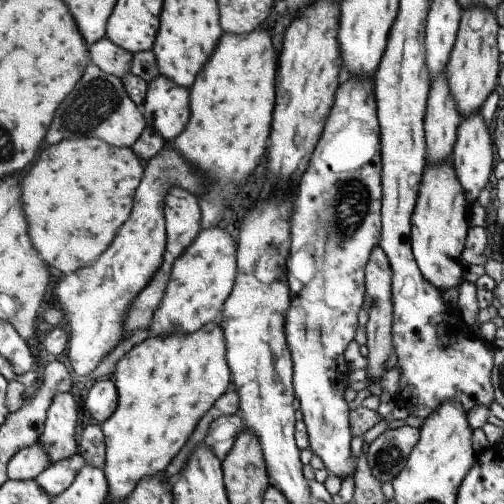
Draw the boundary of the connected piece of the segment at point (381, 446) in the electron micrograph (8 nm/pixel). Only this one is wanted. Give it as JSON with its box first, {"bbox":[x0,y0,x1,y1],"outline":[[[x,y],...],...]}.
{"bbox":[365,425,419,483],"outline":[[[407,425],[385,430],[367,446],[365,459],[369,472],[380,483],[390,482],[405,466],[417,440],[419,430]]]}

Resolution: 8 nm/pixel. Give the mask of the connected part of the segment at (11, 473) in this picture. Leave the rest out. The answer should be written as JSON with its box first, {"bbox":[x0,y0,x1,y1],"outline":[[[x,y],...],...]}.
{"bbox":[7,442,49,481],"outline":[[[33,442],[27,448],[21,448],[7,462],[7,479],[15,481],[34,480],[39,472],[48,468],[49,458],[39,442]]]}

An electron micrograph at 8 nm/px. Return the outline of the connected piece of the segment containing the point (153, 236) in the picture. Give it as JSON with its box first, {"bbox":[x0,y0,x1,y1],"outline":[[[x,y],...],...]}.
{"bbox":[53,143,203,375],"outline":[[[165,143],[164,147],[147,160],[143,177],[135,188],[131,216],[119,228],[117,236],[89,266],[59,275],[53,286],[53,296],[63,312],[62,325],[67,332],[67,360],[73,375],[91,374],[115,346],[121,343],[123,318],[131,300],[149,284],[163,262],[166,233],[163,218],[163,198],[167,188],[181,186],[193,195],[203,192],[203,176],[195,172],[179,152]]]}

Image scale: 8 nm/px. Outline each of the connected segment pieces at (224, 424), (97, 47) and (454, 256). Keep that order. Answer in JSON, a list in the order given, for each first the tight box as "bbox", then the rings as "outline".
[{"bbox":[204,415,243,462],"outline":[[[239,415],[221,416],[209,424],[204,444],[213,450],[213,454],[221,462],[232,448],[237,434],[243,429]]]},{"bbox":[88,37,131,79],"outline":[[[103,37],[88,46],[88,57],[90,63],[95,64],[99,70],[116,78],[122,79],[130,73],[131,52],[115,46],[109,38]]]},{"bbox":[409,163,470,293],"outline":[[[426,163],[421,184],[417,190],[417,200],[410,217],[409,243],[421,277],[441,293],[453,286],[458,288],[462,281],[461,252],[467,230],[470,228],[466,218],[466,206],[467,203],[451,163]]]}]

